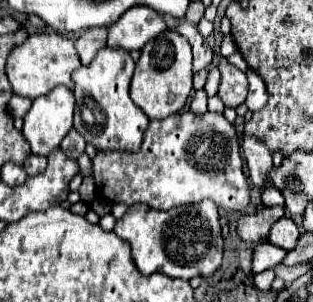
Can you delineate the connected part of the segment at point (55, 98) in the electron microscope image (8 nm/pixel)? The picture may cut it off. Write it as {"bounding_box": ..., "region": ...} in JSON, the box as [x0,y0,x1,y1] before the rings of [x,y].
{"bounding_box":[22,87,74,157],"region":[[[56,87],[50,95],[34,99],[22,129],[32,153],[48,157],[50,151],[56,151],[72,129],[72,115],[74,95],[66,87]]]}

